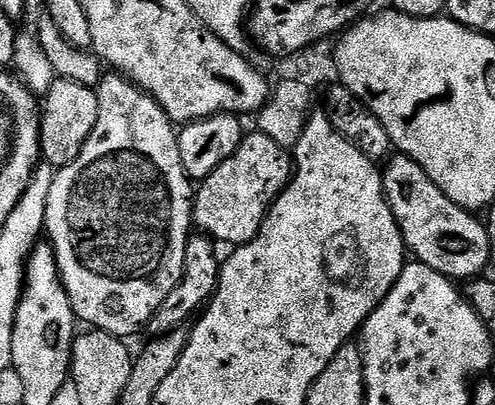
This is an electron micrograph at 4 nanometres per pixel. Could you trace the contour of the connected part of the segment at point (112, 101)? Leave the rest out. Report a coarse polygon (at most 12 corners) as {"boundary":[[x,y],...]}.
{"boundary":[[120,73],[51,177],[76,317],[120,338],[181,282],[193,181]]}

